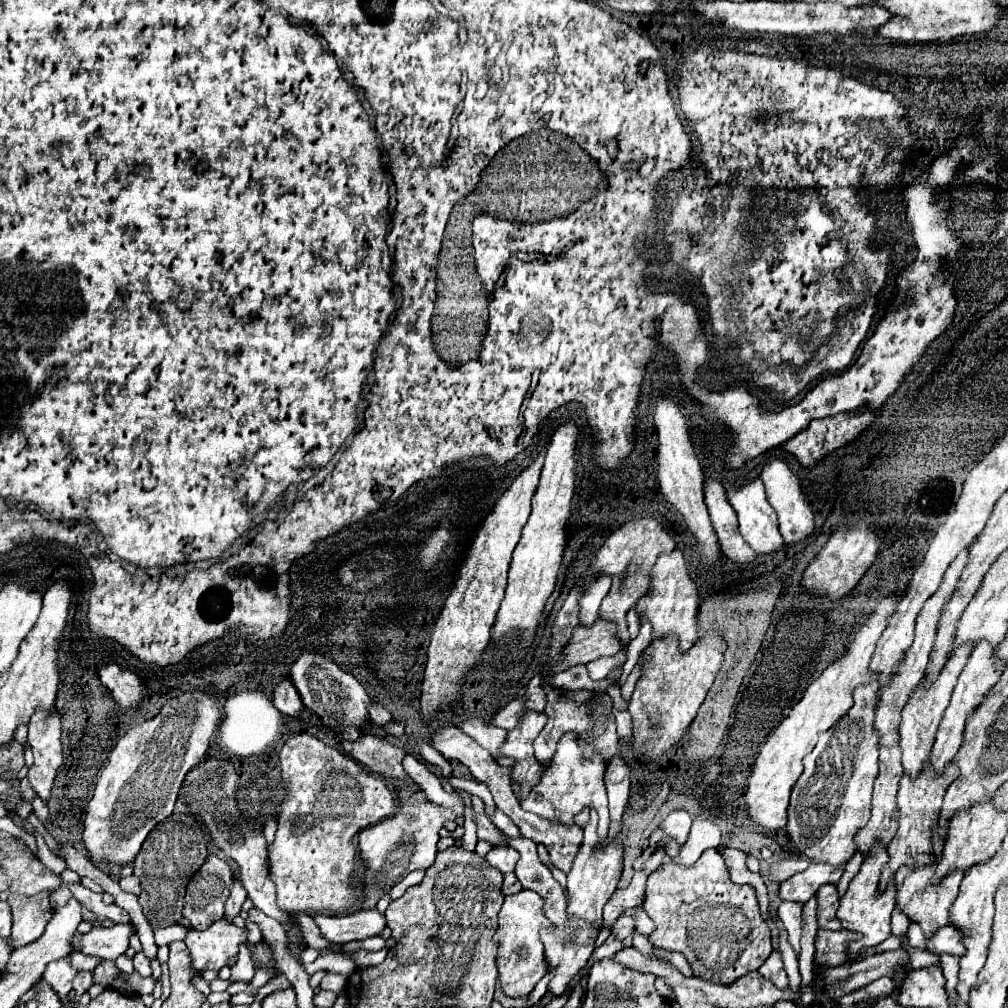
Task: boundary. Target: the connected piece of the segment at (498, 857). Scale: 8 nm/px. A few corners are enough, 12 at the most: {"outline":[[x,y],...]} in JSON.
{"outline":[[493,847],[485,859],[501,873],[515,871],[519,853]]}

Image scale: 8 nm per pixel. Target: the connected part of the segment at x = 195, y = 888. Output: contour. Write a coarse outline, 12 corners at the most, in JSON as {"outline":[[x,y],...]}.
{"outline":[[209,855],[187,885],[183,917],[205,929],[223,917],[231,867]]}

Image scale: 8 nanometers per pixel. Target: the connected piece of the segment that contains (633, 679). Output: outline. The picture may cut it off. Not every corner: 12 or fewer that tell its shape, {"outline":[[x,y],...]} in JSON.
{"outline":[[641,665],[633,669],[627,677],[621,693],[625,699],[631,697],[633,687],[641,675]]}

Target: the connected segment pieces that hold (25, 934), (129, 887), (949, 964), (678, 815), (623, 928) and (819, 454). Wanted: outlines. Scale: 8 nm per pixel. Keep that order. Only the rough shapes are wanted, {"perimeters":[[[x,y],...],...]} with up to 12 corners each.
{"perimeters":[[[49,893],[11,895],[11,939],[39,939],[53,911]],[[134,874],[120,880],[122,890],[138,896],[140,880]],[[941,955],[949,1005],[957,1001],[959,957]],[[687,809],[671,811],[653,831],[651,845],[673,837],[679,845],[687,841],[691,815]],[[629,915],[619,917],[611,925],[615,939],[625,939],[633,931]],[[871,411],[813,419],[783,449],[809,467],[855,441]]]}

